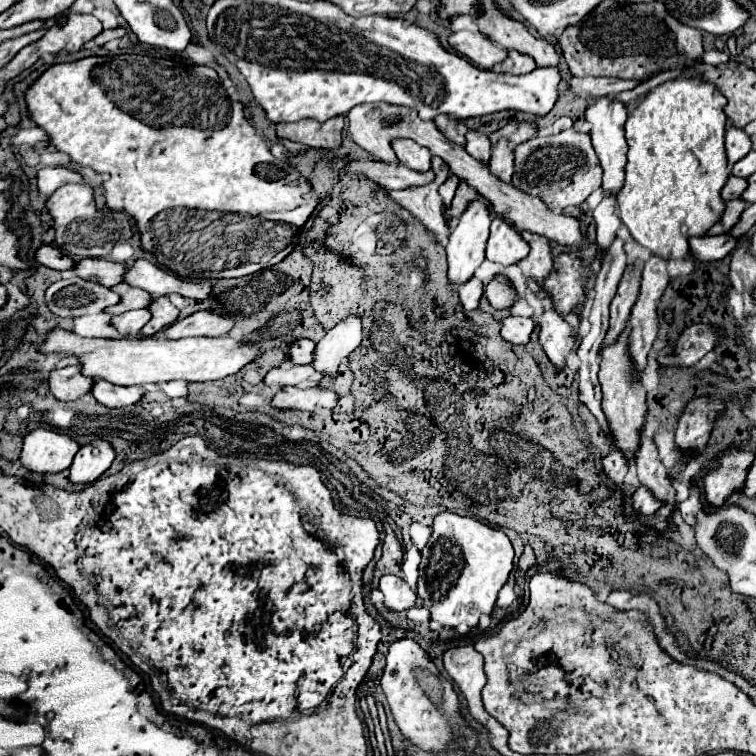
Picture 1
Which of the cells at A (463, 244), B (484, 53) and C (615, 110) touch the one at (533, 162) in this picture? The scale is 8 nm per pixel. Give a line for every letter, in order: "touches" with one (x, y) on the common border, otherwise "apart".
A: apart
B: apart
C: touches (598, 159)

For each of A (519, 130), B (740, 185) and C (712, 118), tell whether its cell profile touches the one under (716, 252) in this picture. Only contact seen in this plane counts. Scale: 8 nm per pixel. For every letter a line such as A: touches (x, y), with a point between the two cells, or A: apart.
A: apart
B: apart
C: touches (690, 239)

